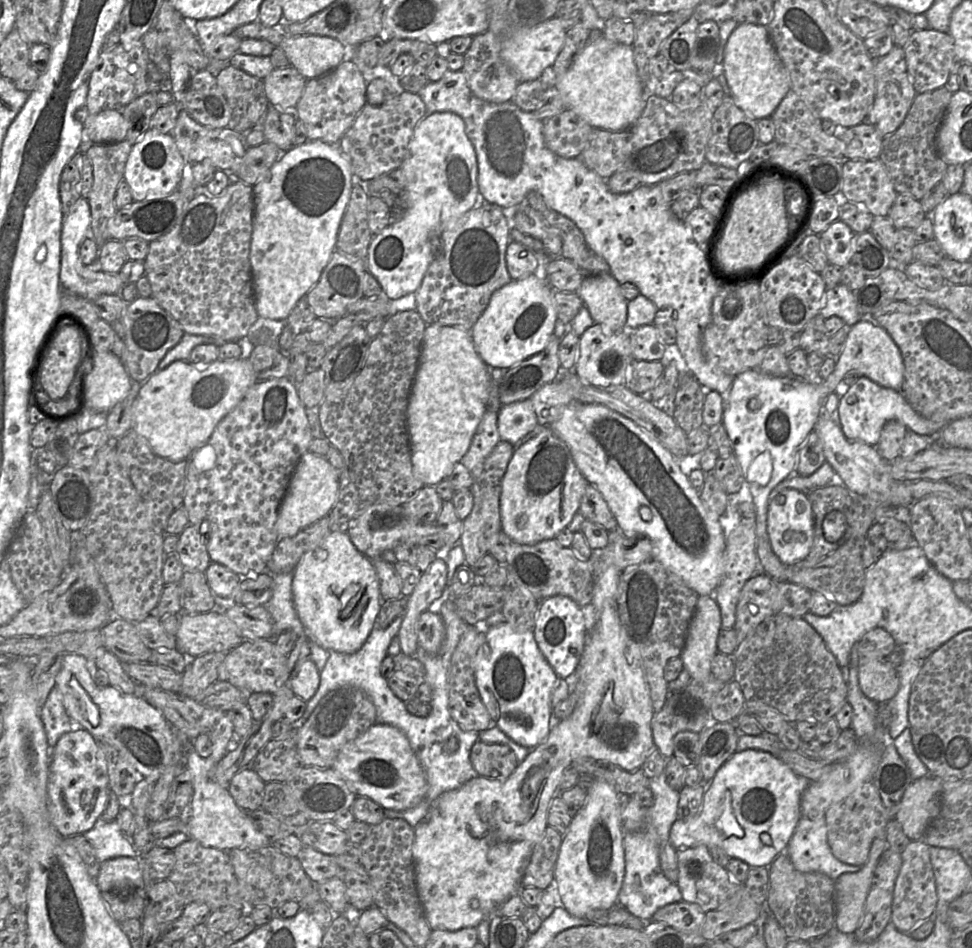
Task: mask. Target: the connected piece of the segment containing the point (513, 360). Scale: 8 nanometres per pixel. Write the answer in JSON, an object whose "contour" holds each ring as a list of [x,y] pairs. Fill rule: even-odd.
{"contour":[[[534,274],[512,280],[496,290],[488,306],[478,318],[470,335],[475,350],[489,368],[509,369],[515,364],[540,353],[554,333],[557,313],[551,296],[551,287],[546,279],[539,279]]]}

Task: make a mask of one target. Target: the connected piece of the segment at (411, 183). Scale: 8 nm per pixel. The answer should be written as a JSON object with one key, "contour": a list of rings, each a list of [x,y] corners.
{"contour":[[[434,112],[418,123],[400,169],[404,175],[407,209],[401,220],[391,223],[372,238],[365,259],[367,271],[376,278],[383,289],[383,295],[393,300],[414,293],[420,287],[431,262],[442,253],[442,232],[474,208],[480,197],[476,152],[466,135],[462,118],[455,113]]]}

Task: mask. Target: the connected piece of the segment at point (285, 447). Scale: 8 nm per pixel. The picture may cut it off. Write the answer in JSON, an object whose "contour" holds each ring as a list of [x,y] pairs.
{"contour":[[[282,377],[266,381],[258,381],[252,385],[247,390],[240,403],[218,423],[208,442],[202,447],[197,448],[191,454],[187,465],[183,505],[187,509],[189,523],[199,524],[204,522],[210,531],[208,553],[211,562],[220,563],[240,576],[254,576],[267,571],[267,563],[279,541],[275,523],[280,503],[284,497],[297,462],[304,453],[310,451],[309,445],[312,438],[311,427],[306,414],[306,407],[298,395],[297,385],[288,377]]]}

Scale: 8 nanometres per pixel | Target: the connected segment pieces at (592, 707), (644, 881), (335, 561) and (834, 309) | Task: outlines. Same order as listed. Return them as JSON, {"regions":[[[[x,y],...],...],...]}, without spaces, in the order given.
{"regions":[[[[615,601],[615,606],[605,606],[605,608],[599,614],[598,620],[596,621],[594,627],[590,631],[587,632],[587,638],[586,638],[586,642],[585,642],[585,645],[584,645],[584,649],[583,649],[583,652],[581,654],[577,669],[576,669],[576,671],[573,675],[575,675],[575,681],[576,682],[572,686],[572,691],[577,696],[577,703],[576,703],[576,706],[574,708],[574,711],[572,712],[572,714],[569,717],[560,720],[556,725],[554,725],[551,728],[549,736],[547,737],[547,739],[542,744],[540,744],[539,746],[535,747],[534,749],[531,749],[528,756],[521,763],[518,764],[516,770],[509,777],[507,777],[506,779],[503,779],[503,780],[498,780],[498,779],[491,779],[491,778],[486,778],[486,777],[482,777],[482,776],[477,776],[475,778],[470,779],[469,781],[467,781],[466,783],[464,783],[462,786],[458,787],[457,789],[446,791],[446,792],[442,793],[440,796],[438,796],[435,800],[432,801],[425,817],[415,827],[415,837],[414,837],[414,843],[413,843],[413,848],[412,848],[412,855],[413,855],[414,866],[415,866],[416,887],[417,887],[419,899],[421,901],[421,904],[422,904],[422,907],[423,907],[423,910],[424,910],[425,917],[426,917],[427,922],[428,922],[428,924],[429,924],[429,926],[431,927],[432,930],[457,931],[457,930],[460,930],[462,928],[467,928],[467,927],[475,927],[476,928],[478,926],[478,924],[484,918],[486,918],[488,915],[490,915],[491,912],[493,912],[495,909],[497,909],[498,906],[504,900],[506,900],[508,897],[510,897],[514,894],[519,893],[519,891],[521,889],[521,886],[520,886],[521,878],[522,878],[522,875],[524,873],[526,866],[529,863],[532,851],[533,851],[534,847],[536,846],[536,844],[542,839],[543,834],[545,832],[545,829],[548,827],[547,815],[548,815],[548,809],[549,809],[550,803],[551,803],[552,799],[554,798],[554,796],[558,793],[559,783],[561,781],[561,778],[562,778],[564,771],[568,767],[571,766],[572,762],[575,759],[577,759],[579,757],[589,757],[589,758],[595,759],[596,761],[610,762],[610,763],[612,763],[612,764],[614,764],[614,765],[616,765],[616,766],[618,766],[621,769],[626,770],[626,771],[634,771],[634,770],[637,770],[637,769],[641,769],[641,767],[642,767],[644,761],[646,760],[647,756],[649,755],[651,749],[653,748],[653,746],[655,746],[654,742],[653,742],[652,729],[651,729],[652,720],[653,719],[655,720],[655,712],[653,710],[653,706],[652,706],[652,702],[651,702],[651,698],[650,698],[650,694],[649,694],[649,687],[648,687],[648,684],[646,682],[644,672],[643,672],[643,668],[642,668],[641,654],[640,654],[640,651],[639,651],[636,643],[628,636],[625,628],[623,627],[623,625],[620,622],[619,614],[618,614],[617,608],[616,608],[616,601]]],[[[665,771],[649,778],[649,788],[654,796],[654,804],[646,810],[643,827],[624,833],[625,873],[617,901],[620,907],[645,922],[651,921],[658,909],[682,901],[679,887],[664,875],[659,860],[660,846],[662,843],[669,842],[671,826],[677,819],[680,793],[668,785]]],[[[329,532],[315,548],[302,555],[293,571],[292,593],[306,636],[328,651],[344,654],[355,653],[363,646],[383,602],[373,561],[354,546],[347,532]]],[[[841,283],[825,291],[824,304],[819,314],[824,319],[831,316],[840,317],[848,327],[854,326],[862,319],[853,291]]]]}

